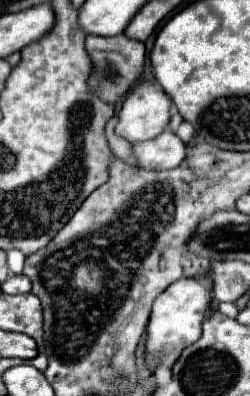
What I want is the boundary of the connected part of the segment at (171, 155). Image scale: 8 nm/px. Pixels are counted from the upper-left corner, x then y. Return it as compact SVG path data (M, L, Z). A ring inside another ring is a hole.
M165 131L151 141L133 145L133 153L139 159L141 169L167 171L185 159L185 143L171 131Z

